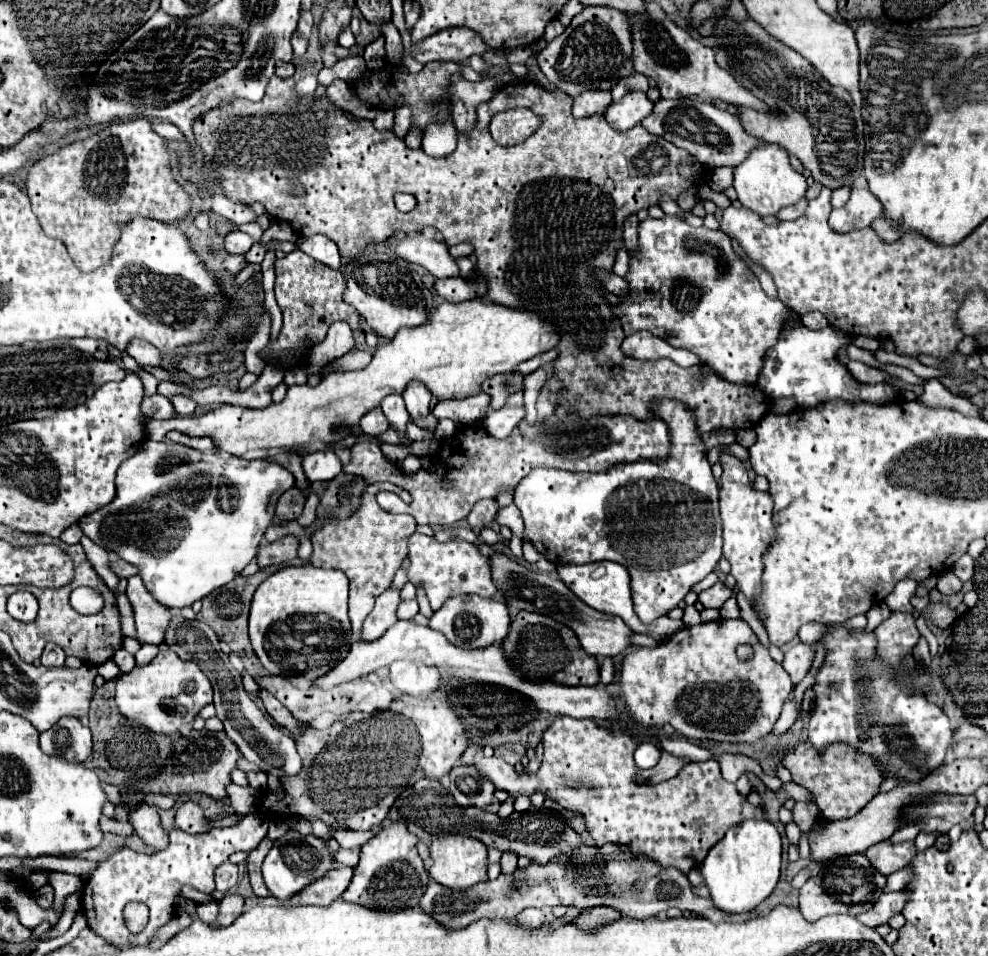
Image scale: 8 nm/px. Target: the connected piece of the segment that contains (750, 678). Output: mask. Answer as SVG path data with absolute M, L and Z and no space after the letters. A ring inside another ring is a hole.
M719 619L719 623L717 623L717 621L709 621L709 623L699 623L699 625L693 625L693 627L687 627L687 625L685 625L683 629L679 629L677 633L673 633L673 635L667 637L665 641L661 641L657 647L635 647L631 653L627 653L627 655L623 657L621 667L619 667L619 671L617 671L617 681L615 681L615 685L617 685L617 689L619 689L619 695L617 695L617 697L625 701L625 707L627 707L627 711L629 711L631 719L637 721L639 725L643 725L643 727L647 727L647 729L659 729L659 727L663 727L665 723L669 723L669 725L673 725L675 731L681 733L683 737L697 739L697 741L721 741L721 743L755 743L755 741L763 739L763 737L773 729L775 721L777 721L779 715L781 715L781 709L783 709L785 701L789 699L789 695L791 695L791 691L793 691L793 683L791 683L789 675L785 673L785 669L781 667L781 663L777 663L777 661L771 659L767 647L759 643L757 635L753 633L753 629L751 629L743 619ZM739 643L749 643L749 645L753 645L753 649L755 649L753 659L749 659L749 661L737 659L735 649L737 649Z

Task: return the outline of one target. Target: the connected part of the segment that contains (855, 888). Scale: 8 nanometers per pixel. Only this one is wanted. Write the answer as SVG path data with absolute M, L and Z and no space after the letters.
M863 853L849 855L849 857L835 857L825 861L821 871L809 877L807 883L799 889L799 911L807 921L817 921L833 913L849 913L853 905L873 903L881 895L885 883L887 877L877 873L877 869L869 865L869 859L863 857Z

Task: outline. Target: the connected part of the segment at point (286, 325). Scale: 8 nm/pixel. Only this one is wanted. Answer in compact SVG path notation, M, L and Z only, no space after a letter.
M295 249L289 255L285 255L285 261L275 261L276 302L282 310L283 323L279 339L275 343L269 343L265 351L261 351L263 357L273 353L273 361L279 359L285 351L293 351L301 339L309 337L315 343L321 343L325 339L325 333L333 321L347 321L351 329L357 329L359 313L343 301L343 275L339 271L329 269L327 265L315 261L313 257L305 255L303 251Z

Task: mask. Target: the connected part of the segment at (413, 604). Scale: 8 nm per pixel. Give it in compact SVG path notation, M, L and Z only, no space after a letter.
M415 599L413 601L401 601L401 605L397 609L399 619L413 619L417 613L419 613L419 605Z

